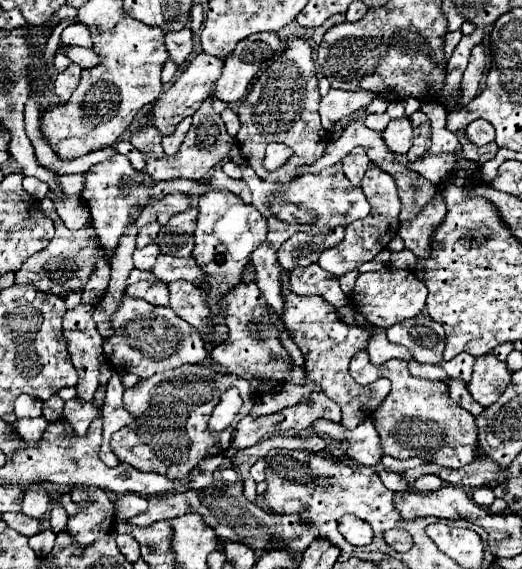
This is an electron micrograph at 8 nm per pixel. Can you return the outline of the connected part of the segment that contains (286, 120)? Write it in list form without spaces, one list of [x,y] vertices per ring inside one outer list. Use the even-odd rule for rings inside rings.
[[[290,35],[286,43],[288,45],[282,51],[282,55],[276,57],[276,61],[270,67],[260,71],[260,75],[256,75],[250,93],[240,103],[238,109],[238,117],[242,123],[242,129],[238,133],[238,145],[240,151],[244,153],[242,157],[264,181],[280,185],[286,185],[292,179],[296,179],[298,167],[318,161],[328,145],[328,131],[322,127],[318,115],[320,93],[318,93],[318,73],[312,57],[312,47],[306,39],[298,35]],[[274,75],[280,75],[280,83]],[[270,141],[284,143],[296,151],[296,155],[286,163],[286,167],[272,173],[262,167],[264,149]]]

